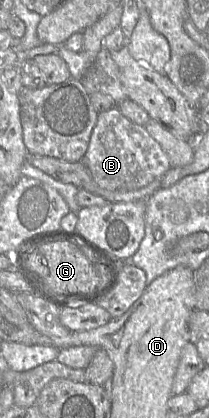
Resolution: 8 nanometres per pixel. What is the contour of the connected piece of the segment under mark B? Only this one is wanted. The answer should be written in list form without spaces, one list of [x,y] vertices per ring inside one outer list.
[[[116,106],[98,114],[89,146],[81,162],[88,168],[97,185],[108,190],[142,188],[155,179],[161,179],[171,168],[167,154],[145,127],[124,117]]]

